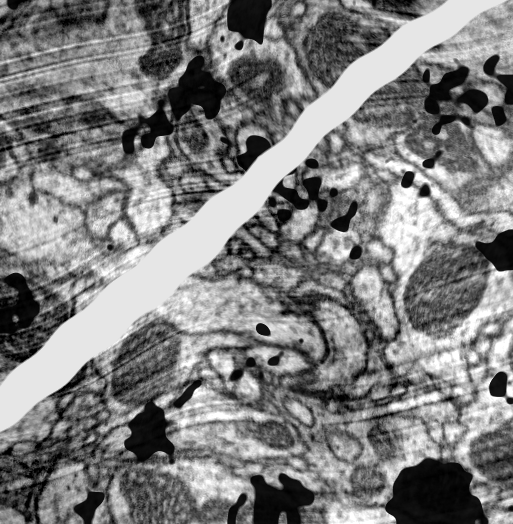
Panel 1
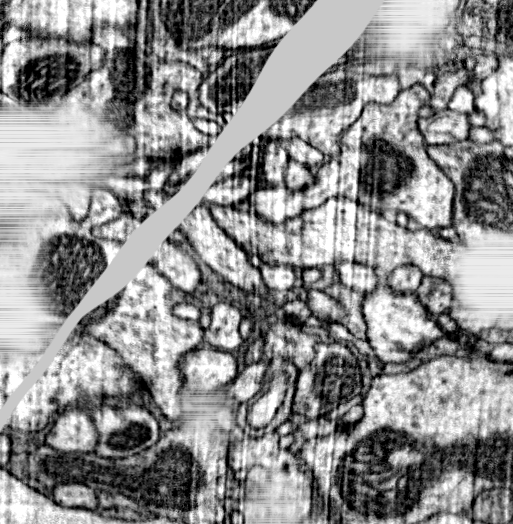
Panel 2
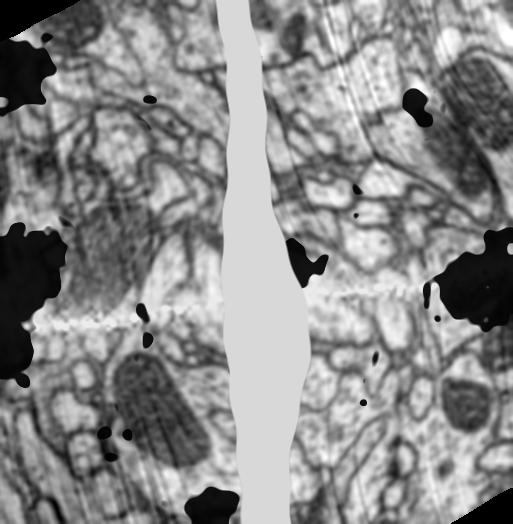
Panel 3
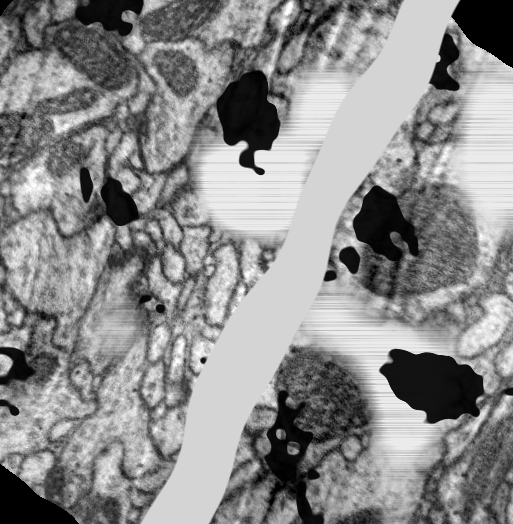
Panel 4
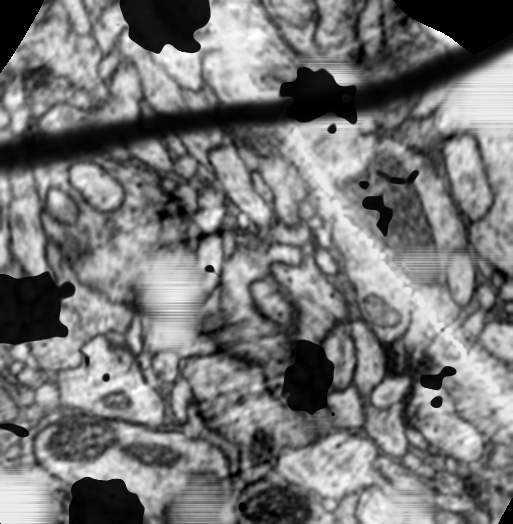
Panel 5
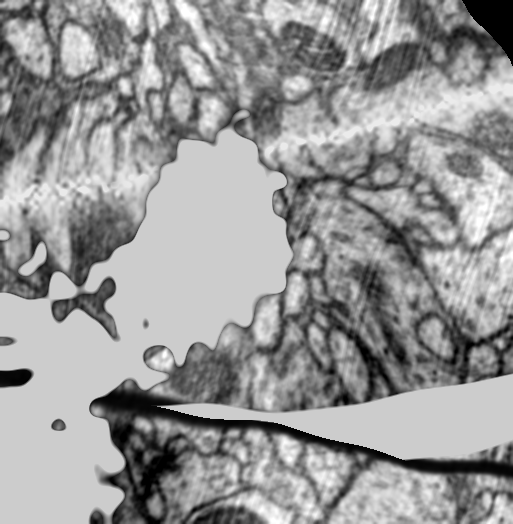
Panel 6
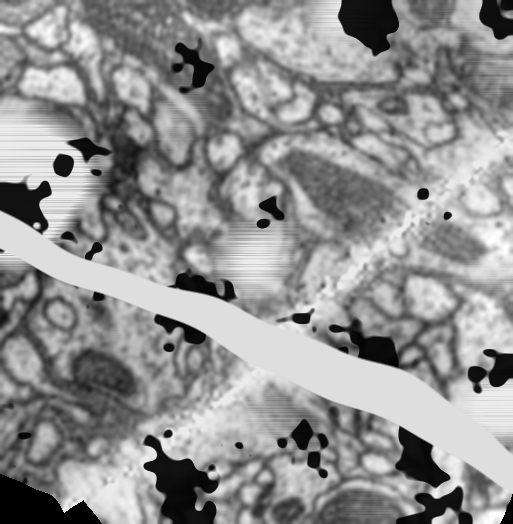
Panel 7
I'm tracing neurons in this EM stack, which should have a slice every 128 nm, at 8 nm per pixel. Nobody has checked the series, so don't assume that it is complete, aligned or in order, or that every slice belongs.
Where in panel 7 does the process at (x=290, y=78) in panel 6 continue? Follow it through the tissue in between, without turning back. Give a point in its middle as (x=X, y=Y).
(x=229, y=49)

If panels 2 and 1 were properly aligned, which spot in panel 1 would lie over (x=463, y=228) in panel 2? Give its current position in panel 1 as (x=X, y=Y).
(x=69, y=289)

